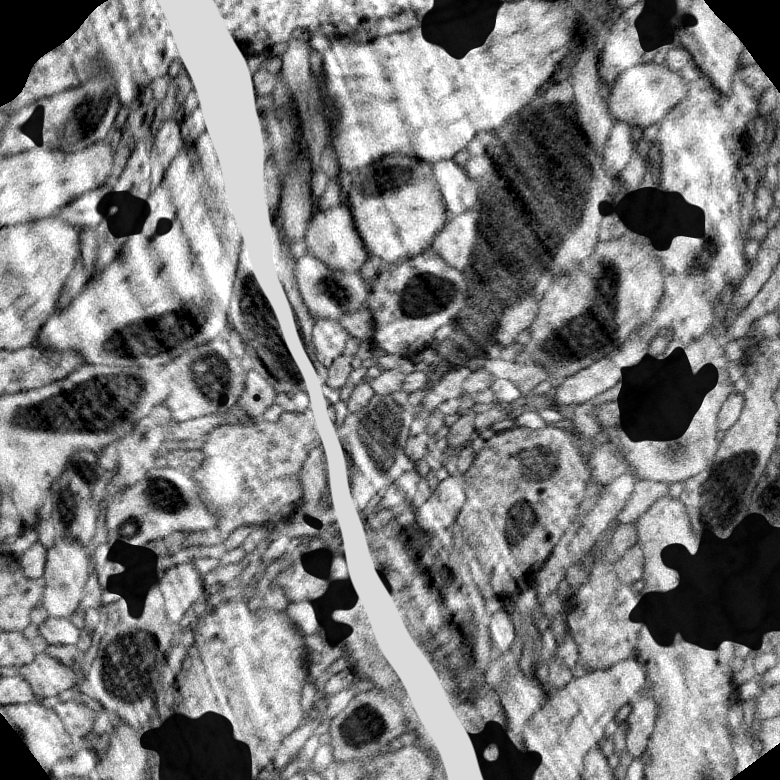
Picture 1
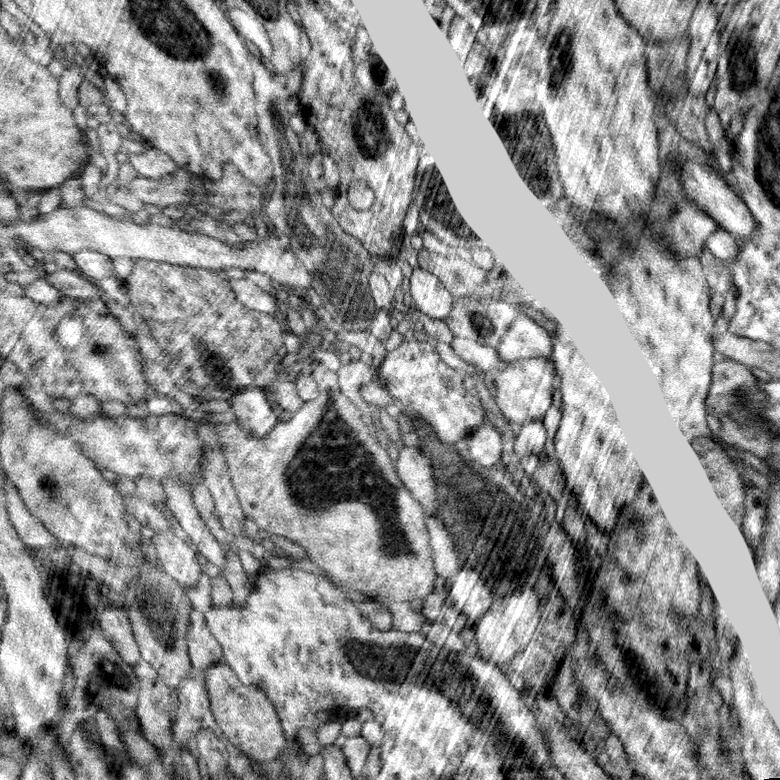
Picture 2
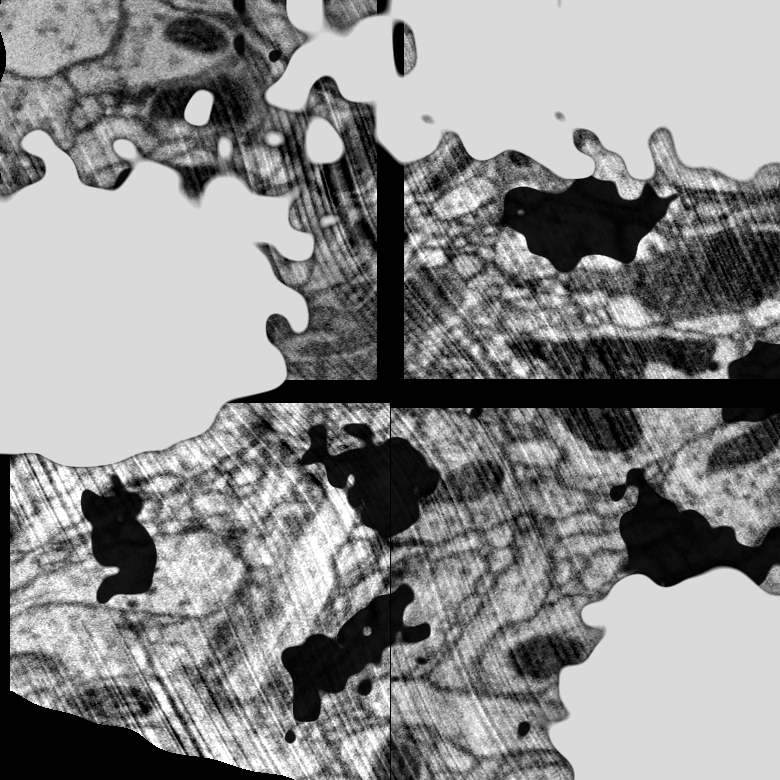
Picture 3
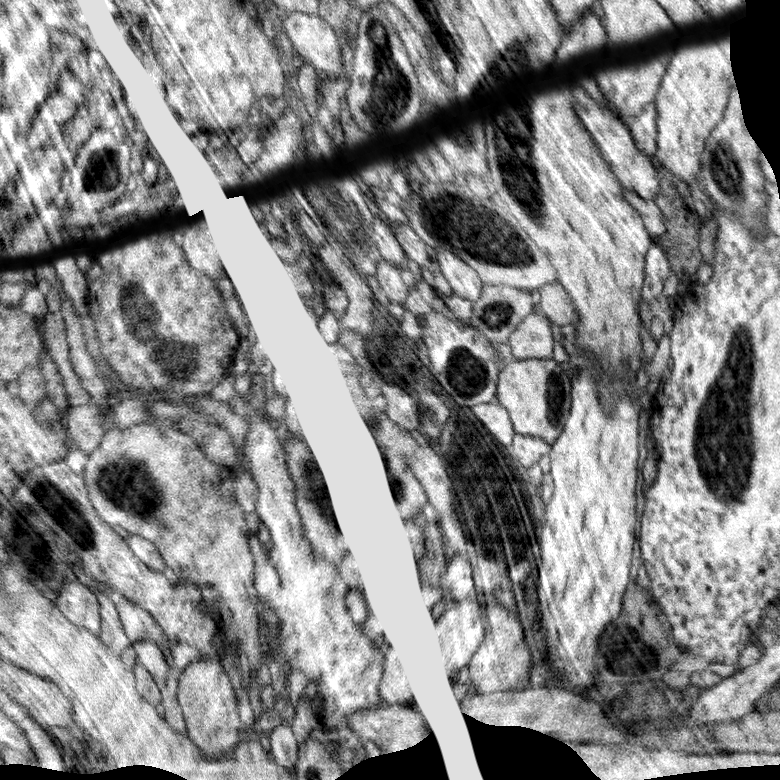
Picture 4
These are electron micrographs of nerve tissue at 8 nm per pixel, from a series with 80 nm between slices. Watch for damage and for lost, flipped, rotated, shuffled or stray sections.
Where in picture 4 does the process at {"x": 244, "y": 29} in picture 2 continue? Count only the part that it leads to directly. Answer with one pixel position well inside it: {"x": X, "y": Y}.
{"x": 313, "y": 40}

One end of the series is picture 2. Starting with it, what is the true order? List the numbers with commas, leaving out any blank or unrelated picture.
2, 3, 1, 4

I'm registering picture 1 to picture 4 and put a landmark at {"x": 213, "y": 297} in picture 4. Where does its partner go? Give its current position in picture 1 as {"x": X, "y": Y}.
{"x": 477, "y": 469}

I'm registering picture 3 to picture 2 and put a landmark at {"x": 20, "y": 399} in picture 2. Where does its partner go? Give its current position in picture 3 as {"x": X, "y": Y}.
{"x": 437, "y": 667}

